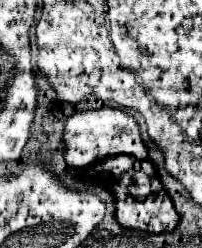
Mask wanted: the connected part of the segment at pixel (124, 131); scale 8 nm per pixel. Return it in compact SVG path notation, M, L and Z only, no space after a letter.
M103 107L97 111L85 111L77 113L71 119L67 119L65 125L65 161L69 167L87 167L91 163L97 163L105 157L115 155L131 155L135 159L147 159L149 149L145 147L139 127L135 119L125 113L123 109Z

